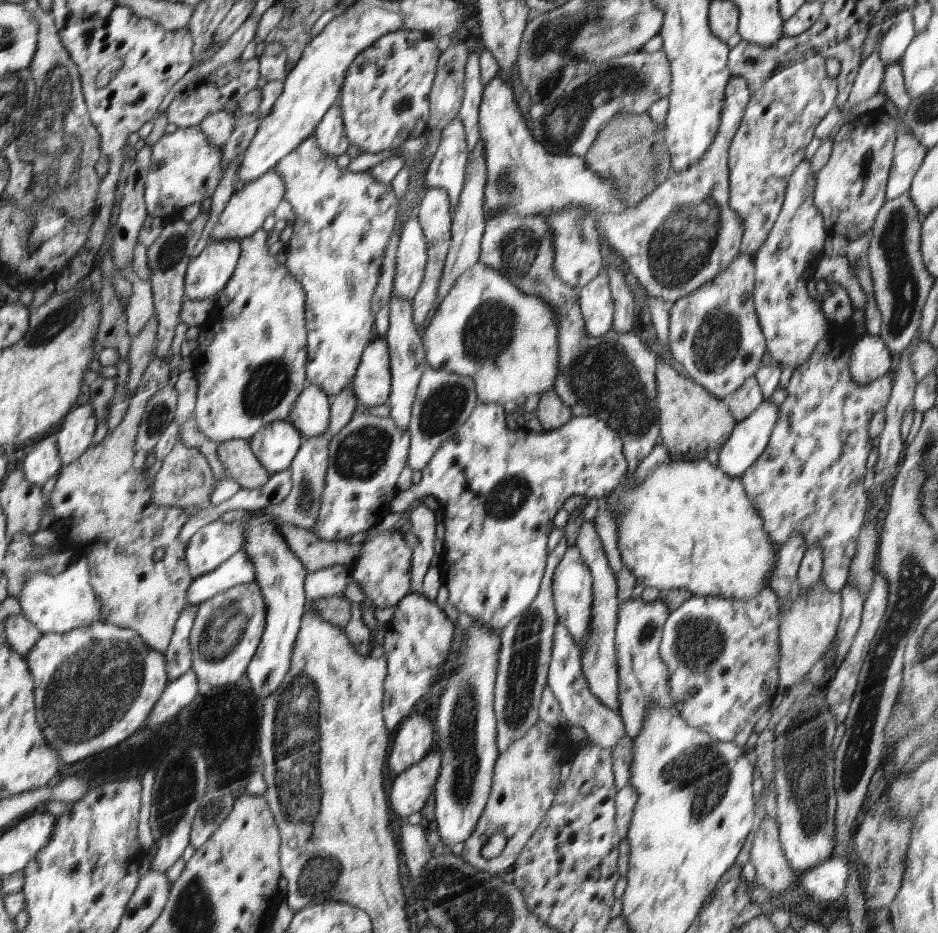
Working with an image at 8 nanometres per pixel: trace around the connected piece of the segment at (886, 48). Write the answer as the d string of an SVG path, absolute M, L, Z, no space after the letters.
M899 9L896 20L882 37L880 46L876 49L880 60L886 64L900 62L906 47L916 33L913 12L908 9Z

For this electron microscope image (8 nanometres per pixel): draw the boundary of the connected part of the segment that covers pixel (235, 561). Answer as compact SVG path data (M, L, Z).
M240 551L225 561L218 569L210 573L193 578L192 585L188 587L188 606L199 606L209 598L245 583L255 582L256 572L254 564L248 555Z

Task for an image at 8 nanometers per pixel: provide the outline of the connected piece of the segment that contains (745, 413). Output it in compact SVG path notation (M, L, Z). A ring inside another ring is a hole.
M751 376L743 382L743 385L738 390L730 394L726 400L731 415L738 423L751 416L751 413L763 403L765 398L755 376Z

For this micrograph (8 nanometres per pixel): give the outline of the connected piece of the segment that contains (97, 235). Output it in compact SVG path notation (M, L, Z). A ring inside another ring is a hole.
M118 4L112 12L105 17L94 17L83 20L80 24L64 24L62 26L62 43L71 54L71 59L77 63L80 76L82 76L82 90L87 96L88 111L91 112L92 123L99 130L99 134L103 136L103 153L102 156L108 158L108 171L103 177L102 185L99 190L99 210L96 218L91 226L90 237L87 238L86 248L82 250L79 256L71 262L71 269L63 273L63 277L55 282L55 292L70 291L72 287L80 282L81 278L88 278L93 270L95 262L94 257L100 246L106 228L108 228L109 220L112 218L112 209L114 208L114 192L118 186L118 178L122 170L125 154L128 149L127 141L130 135L139 132L142 126L148 121L154 119L158 113L158 108L163 102L164 97L170 92L172 87L192 68L192 35L187 28L179 28L178 30L166 30L153 20L144 18L134 14L134 10L128 6ZM120 58L122 60L122 68L120 72L104 86L98 88L96 86L96 77L98 73L111 61Z

